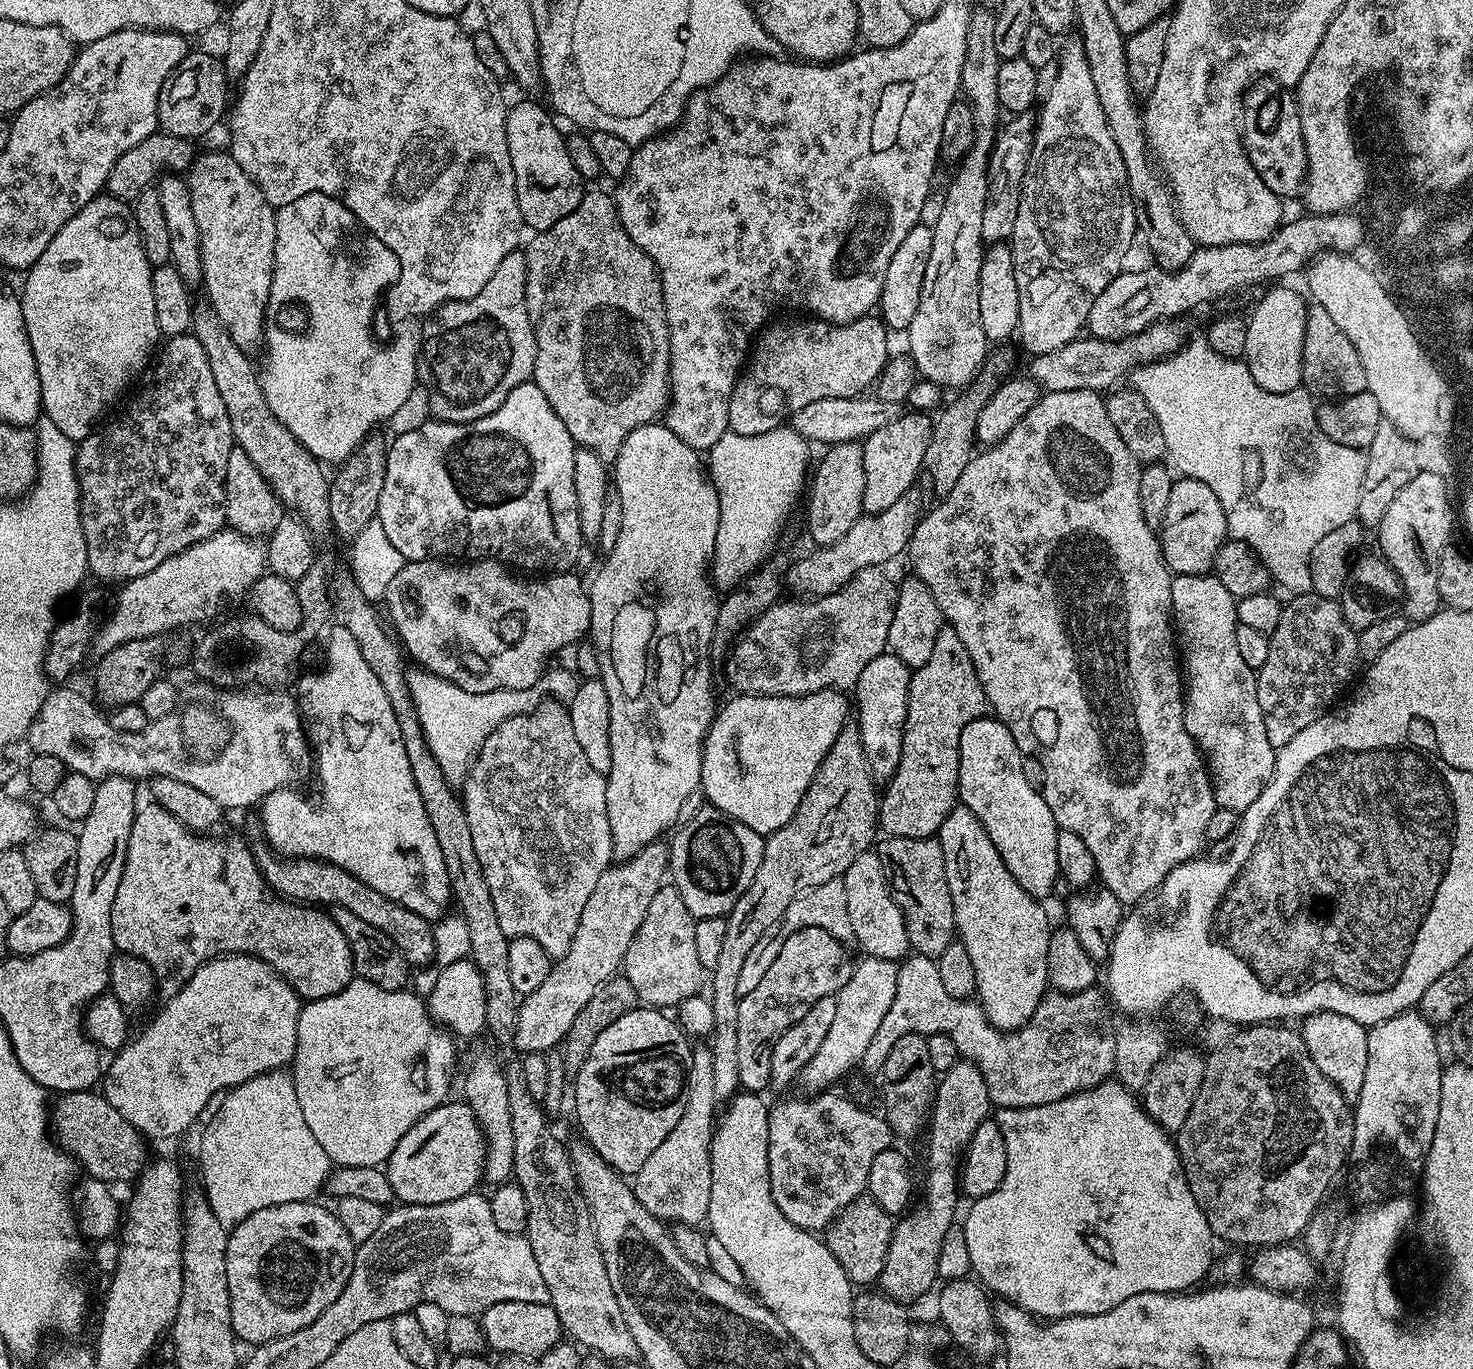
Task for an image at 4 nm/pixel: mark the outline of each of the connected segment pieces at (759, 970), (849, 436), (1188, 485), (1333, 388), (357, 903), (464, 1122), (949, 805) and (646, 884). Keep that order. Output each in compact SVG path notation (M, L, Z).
M837 878L830 882L822 882L822 886L808 888L796 896L794 902L790 902L783 920L778 925L778 930L773 930L767 936L763 936L754 946L754 950L750 950L750 954L746 954L746 962L742 965L742 974L738 974L740 995L750 994L750 990L754 990L754 986L758 986L758 981L762 978L762 974L766 974L770 962L774 962L774 958L778 958L778 950L782 950L785 936L810 926L818 926L822 930L834 934L834 938L845 942L853 939L850 918L846 914L846 890L843 879Z
M845 394L842 398L822 398L818 402L810 402L810 406L802 406L802 410L792 413L790 426L803 440L813 445L831 446L863 441L865 436L874 434L874 430L882 430L882 426L903 416L905 411L904 404L879 400L874 394Z
M1177 479L1170 490L1170 503L1166 505L1164 527L1158 532L1160 551L1163 552L1164 562L1169 569L1181 576L1186 574L1198 576L1211 573L1216 563L1218 550L1224 544L1227 536L1226 514L1222 514L1222 502L1218 502L1214 490L1210 490L1210 486L1206 486L1206 482L1201 480Z
M1319 306L1308 309L1302 362L1304 365L1300 378L1303 387L1313 397L1335 400L1368 390L1366 366L1362 366L1362 358L1358 356L1358 350L1354 350L1354 342L1350 342L1350 338L1342 334L1342 330L1338 328L1338 322L1334 322L1334 318L1330 318L1330 314Z
M263 838L257 840L257 844L251 845L252 855L256 857L260 873L264 875L264 881L268 883L273 893L279 894L285 900L299 902L305 906L331 906L350 910L354 918L362 918L362 922L374 926L374 930L382 930L387 934L390 942L398 946L402 958L406 958L409 966L428 966L433 963L436 955L433 925L426 918L422 918L422 914L414 914L414 910L406 910L406 906L394 902L394 898L386 898L386 894L378 894L378 890L366 886L366 882L354 878L354 874L330 862L281 856L267 840Z
M466 1102L439 1104L430 1114L426 1114L406 1134L402 1134L402 1142L394 1146L386 1165L390 1186L393 1187L395 1199L400 1204L437 1204L450 1202L454 1198L462 1198L466 1194L477 1191L482 1184L486 1145L480 1123L474 1118L474 1110Z
M942 626L934 642L934 651L930 653L930 662L912 672L902 734L902 756L894 774L883 785L882 795L878 800L878 828L884 836L926 838L939 833L942 822L946 822L950 810L958 804L958 758L962 730L966 730L970 722L985 719L989 712L986 690L982 690L982 682L978 682L974 662L966 646L962 646L962 638L954 634L951 626Z
M659 839L653 844L648 844L629 860L613 863L602 874L602 878L598 878L598 886L594 886L594 894L590 894L590 899L582 909L582 918L578 918L578 930L574 934L574 942L570 942L570 950L566 950L566 954L553 963L546 982L542 982L538 990L521 999L514 1037L514 1044L521 1048L521 1053L546 1053L563 1045L566 1034L570 1026L574 1026L574 1018L578 1018L582 1006L586 1006L586 1002L594 998L597 990L621 971L626 950L630 942L634 942L634 934L638 934L638 926L642 926L642 918L646 918L646 910L654 899L654 894L658 894L658 890L664 887L669 872L670 848L663 839Z

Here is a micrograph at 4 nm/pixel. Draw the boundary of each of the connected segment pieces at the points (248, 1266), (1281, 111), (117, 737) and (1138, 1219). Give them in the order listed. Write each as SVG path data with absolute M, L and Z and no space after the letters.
M304 1200L268 1206L266 1209L250 1214L248 1218L229 1231L226 1246L226 1286L230 1286L230 1318L232 1319L232 1329L236 1331L237 1341L244 1343L245 1340L248 1346L255 1346L277 1340L286 1334L294 1334L294 1330L302 1330L302 1326L310 1326L310 1322L314 1322L314 1318L318 1318L318 1314L322 1314L322 1310L326 1310L326 1306L330 1306L330 1302L334 1302L334 1298L338 1298L338 1294L342 1294L342 1290L350 1278L350 1270L354 1270L357 1245L347 1233L337 1213L331 1207L330 1209L323 1208L322 1205L316 1203Z
M1271 78L1252 83L1242 101L1242 139L1248 161L1276 196L1301 195L1304 181L1308 179L1308 159L1302 138L1302 118L1295 95L1289 89Z
M200 682L197 683L197 685L197 688L192 692L192 697L190 697L188 701L185 699L176 711L167 714L166 717L151 721L148 725L148 729L144 732L120 732L113 726L111 719L109 719L105 713L103 716L103 714L99 712L101 709L97 707L91 699L88 701L82 693L75 692L72 688L64 688L68 686L60 686L57 687L60 688L57 692L56 689L49 691L48 696L42 702L42 710L38 710L38 714L32 720L32 724L28 728L26 740L27 743L32 743L33 749L31 751L35 753L35 755L58 758L58 762L62 762L67 771L86 774L86 778L90 778L91 780L99 782L105 780L107 776L127 776L129 780L135 780L137 782L154 776L178 778L178 782L186 782L190 786L195 786L197 790L202 790L202 794L210 794L210 798L214 798L214 802L218 802L221 809L224 810L228 810L228 808L248 808L251 804L253 804L253 806L259 805L266 794L270 794L274 790L291 785L293 783L291 781L292 779L300 780L303 778L304 771L307 770L308 763L310 763L311 760L313 763L314 756L310 751L310 740L306 735L306 728L302 723L300 705L295 695L289 694L289 696L287 696L284 692L276 692L280 690L235 692L235 690L232 689L232 686L223 688L220 686L213 686L207 682Z
M1105 1082L1088 1089L1087 1092L1075 1092L1073 1096L1050 1102L1046 1106L1002 1108L995 1113L994 1119L1006 1142L1006 1174L993 1193L973 1199L969 1203L968 1213L965 1216L963 1213L962 1216L966 1247L970 1253L971 1275L983 1284L989 1293L997 1292L1000 1300L1009 1300L1011 1304L1025 1308L1033 1316L1051 1322L1060 1320L1063 1316L1093 1316L1109 1312L1114 1310L1114 1306L1118 1306L1118 1302L1134 1298L1134 1294L1179 1294L1195 1289L1201 1283L1199 1280L1207 1274L1208 1267L1212 1264L1214 1237L1210 1222L1206 1222L1202 1206L1198 1206L1198 1202L1194 1202L1194 1194L1190 1194L1190 1186L1184 1177L1184 1167L1180 1164L1173 1137L1149 1118L1143 1103L1123 1084Z

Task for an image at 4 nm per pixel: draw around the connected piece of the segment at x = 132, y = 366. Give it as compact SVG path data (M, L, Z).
M101 194L90 202L86 202L86 206L82 206L82 210L78 210L78 214L74 214L74 218L70 218L66 226L62 226L62 230L54 234L54 238L50 238L46 250L42 250L42 254L32 264L32 267L27 269L25 276L28 277L24 280L24 293L21 291L18 299L26 334L30 338L30 350L34 354L34 362L39 374L41 409L45 417L54 422L54 426L57 426L58 430L73 442L82 441L89 436L94 430L93 426L98 422L96 420L119 398L122 390L149 367L157 351L161 334L158 330L158 318L154 314L153 267L154 265L148 261L144 248L140 244L140 231L133 205L127 200Z

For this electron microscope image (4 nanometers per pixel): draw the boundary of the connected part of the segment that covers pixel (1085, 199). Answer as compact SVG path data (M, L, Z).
M1073 38L1059 45L1055 72L1056 81L1049 86L1048 93L1046 88L1039 105L1030 162L1020 187L1018 218L1014 218L1010 237L1014 279L1018 282L1018 340L1020 336L1021 346L1032 358L1062 350L1062 346L1085 331L1094 300L1120 275L1128 247L1138 236L1124 159L1102 112L1102 102L1098 102L1098 90L1094 88L1094 77L1090 74L1090 62L1086 60L1081 39Z

